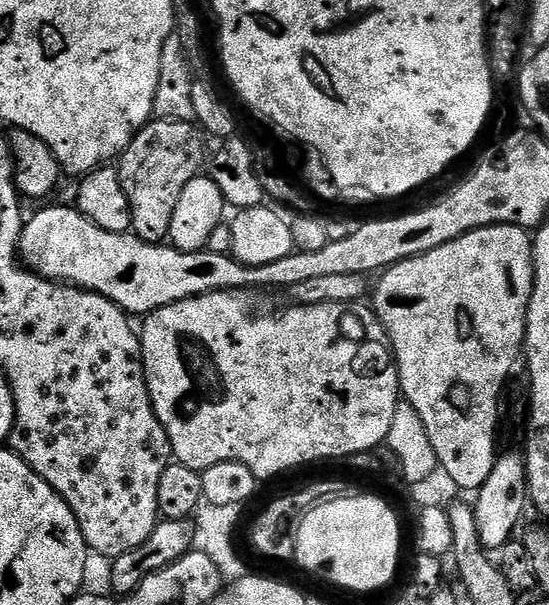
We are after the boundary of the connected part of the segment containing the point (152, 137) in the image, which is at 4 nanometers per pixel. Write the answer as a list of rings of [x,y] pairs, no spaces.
[[[155,118],[131,139],[131,145],[118,161],[119,181],[125,190],[125,198],[129,198],[131,232],[146,244],[168,239],[169,222],[173,222],[177,198],[181,198],[181,190],[185,190],[204,167],[202,139],[204,137],[194,123]]]

